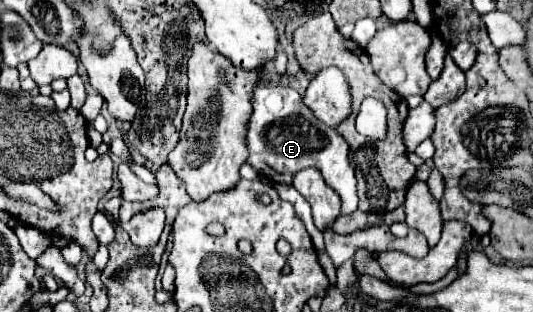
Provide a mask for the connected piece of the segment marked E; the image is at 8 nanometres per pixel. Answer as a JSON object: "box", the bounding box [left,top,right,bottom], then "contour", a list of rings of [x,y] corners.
{"box":[246,86,358,214],"contour":[[[258,86],[252,94],[252,114],[248,120],[248,132],[246,132],[246,144],[248,144],[248,164],[256,168],[258,172],[264,172],[266,178],[272,182],[286,182],[292,184],[292,178],[298,170],[304,168],[318,168],[330,188],[338,192],[342,198],[342,214],[352,214],[358,208],[358,196],[356,196],[356,178],[354,170],[348,160],[348,144],[346,140],[334,130],[326,128],[326,124],[318,122],[316,116],[310,112],[310,108],[302,102],[302,96],[288,86]]]}

